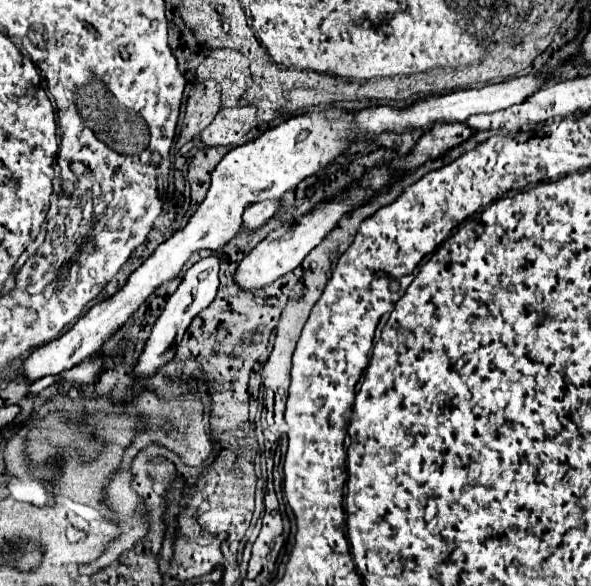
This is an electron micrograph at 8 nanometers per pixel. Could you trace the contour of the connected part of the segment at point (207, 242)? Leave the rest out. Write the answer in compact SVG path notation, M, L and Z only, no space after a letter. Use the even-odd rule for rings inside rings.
M538 72L538 74L508 78L498 84L486 84L476 90L460 90L460 92L450 92L444 96L432 96L426 100L418 100L404 110L378 106L378 108L362 110L358 114L346 114L344 110L322 110L322 112L314 112L314 116L292 116L290 120L278 124L276 128L270 128L270 132L260 134L256 140L232 148L216 166L208 196L198 206L198 210L194 212L186 228L182 228L170 240L160 244L156 252L130 276L130 280L118 294L92 306L64 336L36 348L22 362L18 374L34 382L44 376L56 376L64 370L74 368L80 360L90 358L108 340L108 336L130 318L130 314L134 312L134 306L140 306L160 284L176 278L176 274L182 270L184 262L190 258L192 252L198 252L202 248L220 250L238 234L242 226L242 214L248 206L266 202L266 200L276 200L286 190L298 186L304 178L316 174L316 170L332 162L334 156L338 156L338 152L346 148L346 144L352 144L356 134L374 138L390 130L398 130L398 132L414 130L414 128L426 130L432 122L438 122L438 120L464 122L474 114L490 114L496 110L506 110L514 104L522 104L528 96L544 88L548 82L550 82L550 76Z

